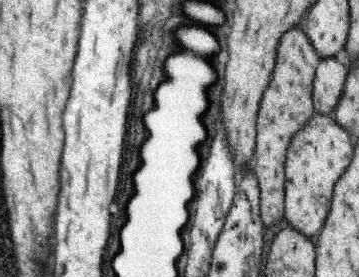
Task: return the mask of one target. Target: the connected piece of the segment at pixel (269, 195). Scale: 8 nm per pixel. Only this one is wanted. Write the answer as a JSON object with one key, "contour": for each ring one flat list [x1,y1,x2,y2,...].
{"contour":[[290,29,282,35,276,47,276,65,267,85,256,119,256,149,254,149,254,175,260,189,260,221,267,231,282,217,282,183,284,183,284,155,290,137,302,129,314,114,311,100,311,83,320,58,300,29]]}

